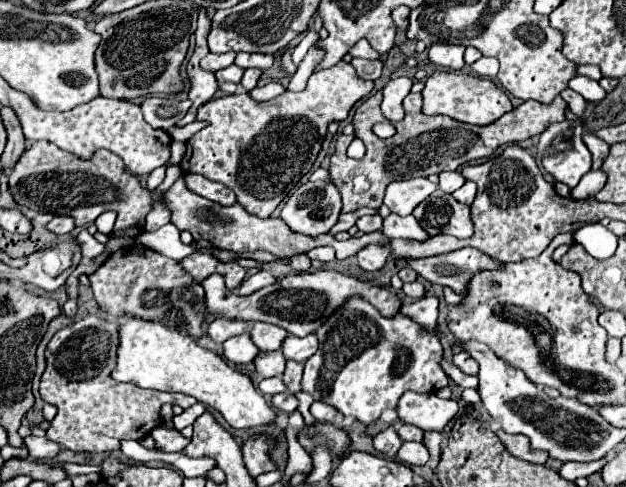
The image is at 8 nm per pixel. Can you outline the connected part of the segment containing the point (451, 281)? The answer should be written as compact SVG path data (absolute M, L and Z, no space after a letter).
M464 247L454 253L444 253L426 259L408 261L408 265L426 281L450 287L458 295L468 293L470 279L486 269L502 269L504 263L492 259L490 255L482 253L474 247Z

